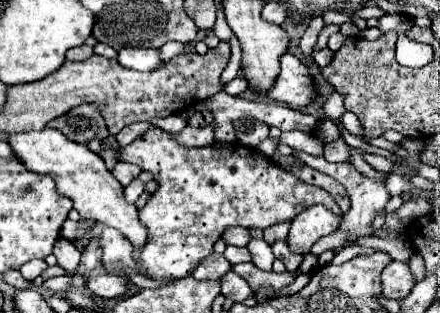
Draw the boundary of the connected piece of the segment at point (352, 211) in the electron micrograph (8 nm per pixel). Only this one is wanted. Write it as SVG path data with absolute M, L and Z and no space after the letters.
M293 150L293 156L299 158L299 160L303 160L307 166L311 166L311 168L315 168L315 170L319 170L319 172L323 172L323 174L327 174L327 176L333 176L337 182L341 182L341 184L345 186L345 190L347 190L347 194L349 194L349 198L351 198L351 208L349 208L347 214L343 214L343 220L341 220L341 228L345 228L345 230L349 232L347 244L353 244L359 236L371 236L371 222L373 222L373 218L375 218L379 212L385 210L385 206L387 206L387 202L389 202L389 198L391 198L391 194L389 194L385 182L383 182L383 180L375 180L375 178L363 176L363 174L357 172L355 166L349 164L349 162L329 164L323 156L321 156L321 158L315 158L315 156L309 156L309 154L305 154L305 152L297 152L297 150Z

